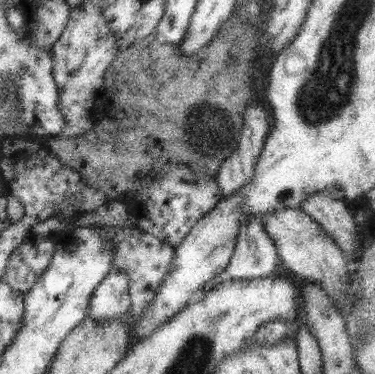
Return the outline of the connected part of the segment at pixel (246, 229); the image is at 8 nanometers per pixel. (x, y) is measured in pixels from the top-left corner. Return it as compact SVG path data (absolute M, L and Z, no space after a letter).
M250 216L245 222L239 223L235 248L224 273L229 279L269 278L275 272L280 271L281 265L278 257L277 247L273 239L270 239L270 236L265 232L265 227L260 224L258 218Z

